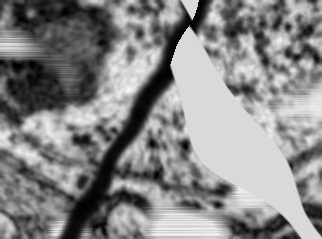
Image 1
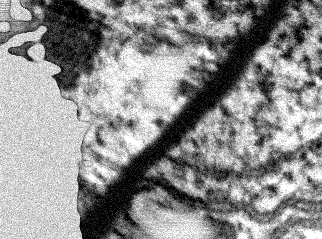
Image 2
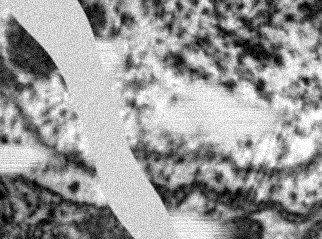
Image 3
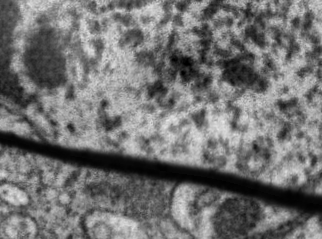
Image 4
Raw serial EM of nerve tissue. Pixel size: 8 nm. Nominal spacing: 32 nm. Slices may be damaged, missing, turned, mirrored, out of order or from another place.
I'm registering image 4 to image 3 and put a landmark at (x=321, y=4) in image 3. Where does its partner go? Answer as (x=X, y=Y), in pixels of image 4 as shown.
(x=312, y=21)

